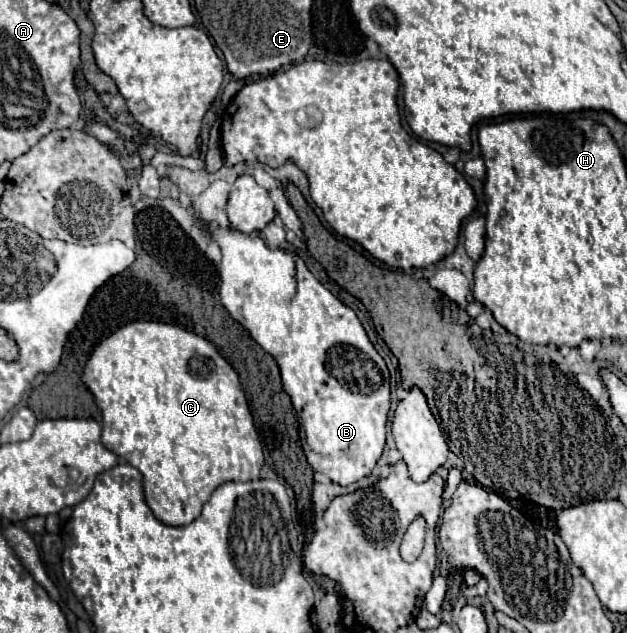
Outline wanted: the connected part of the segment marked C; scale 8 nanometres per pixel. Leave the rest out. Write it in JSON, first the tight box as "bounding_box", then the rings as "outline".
{"bounding_box":[82,321,264,525],"outline":[[[158,321],[128,323],[92,351],[82,381],[102,409],[104,447],[144,475],[146,503],[164,525],[192,523],[216,487],[228,481],[252,481],[260,475],[264,453],[240,379],[204,337]]]}

